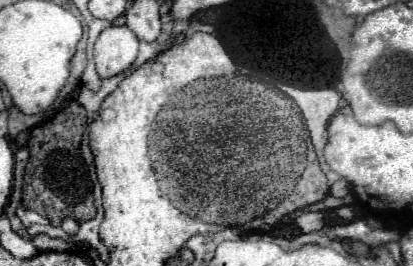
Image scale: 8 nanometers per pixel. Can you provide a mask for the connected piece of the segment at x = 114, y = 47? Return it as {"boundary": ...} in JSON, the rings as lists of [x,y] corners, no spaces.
{"boundary":[[[107,27],[95,41],[95,63],[101,79],[115,77],[131,67],[137,59],[139,39],[133,31],[123,27]]]}

